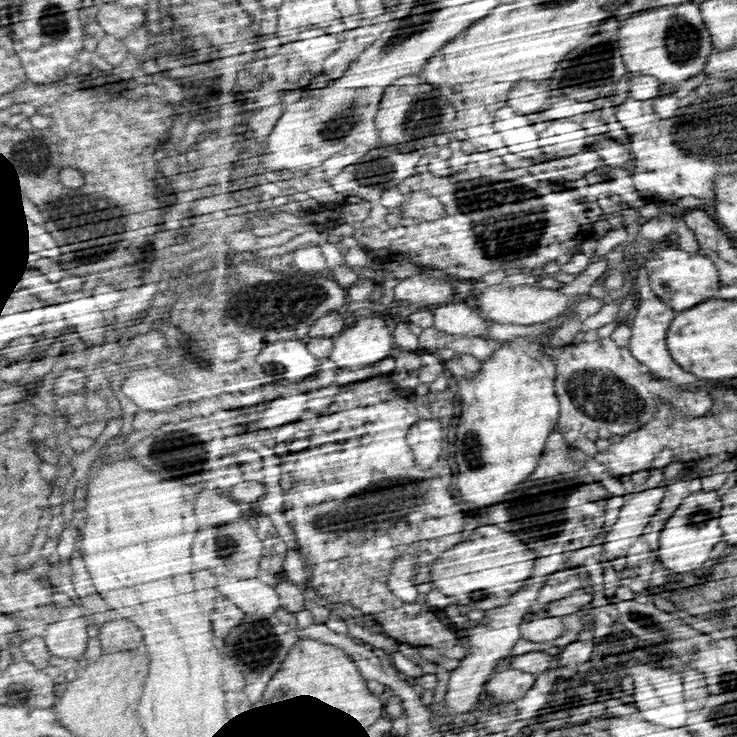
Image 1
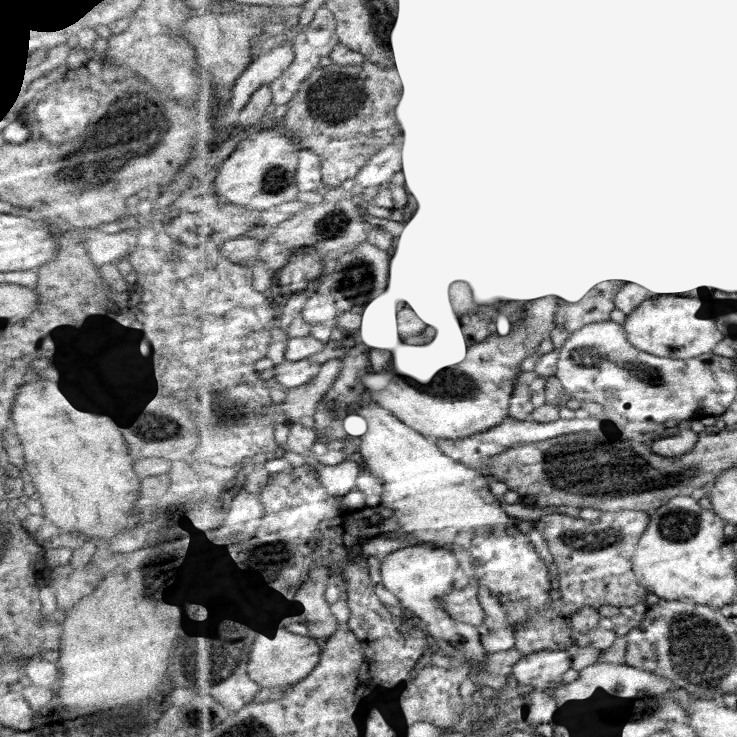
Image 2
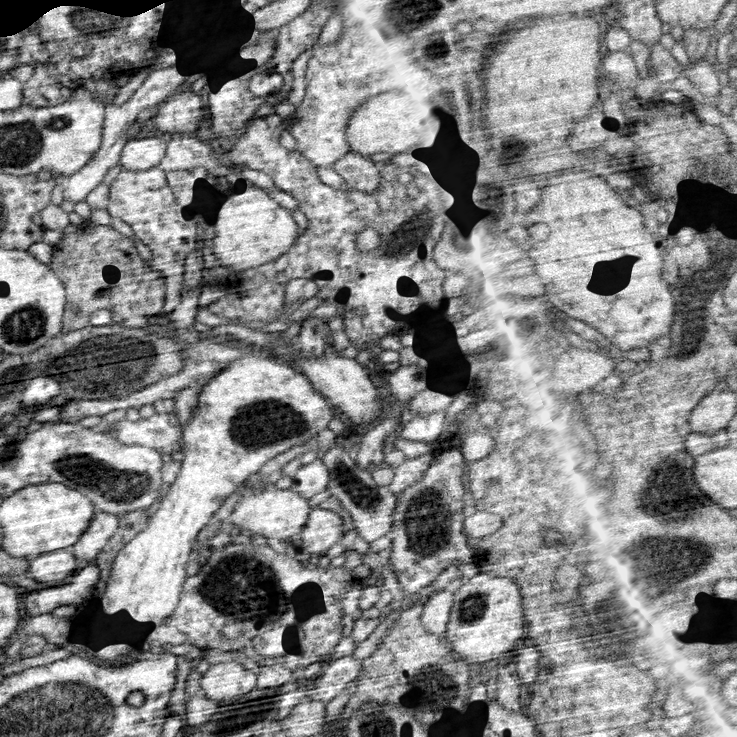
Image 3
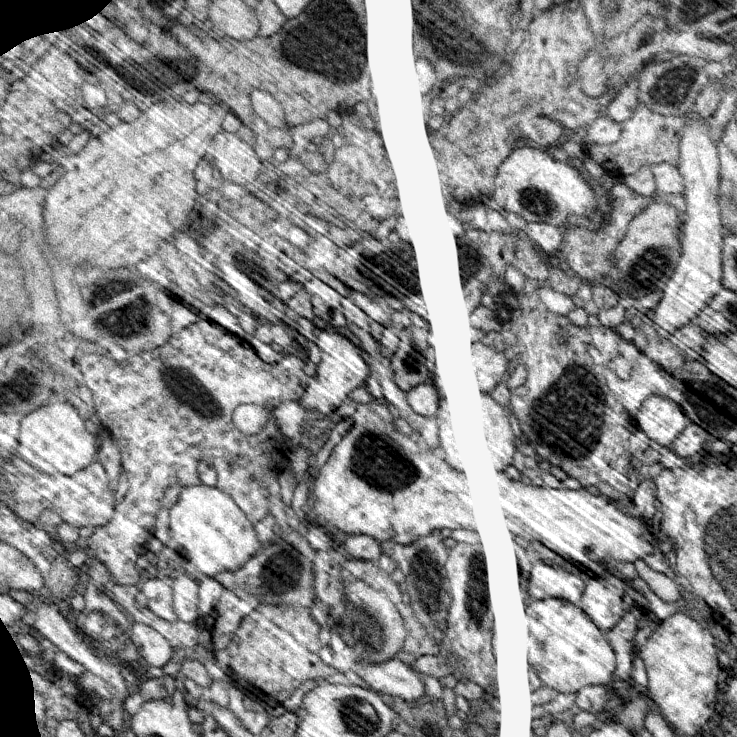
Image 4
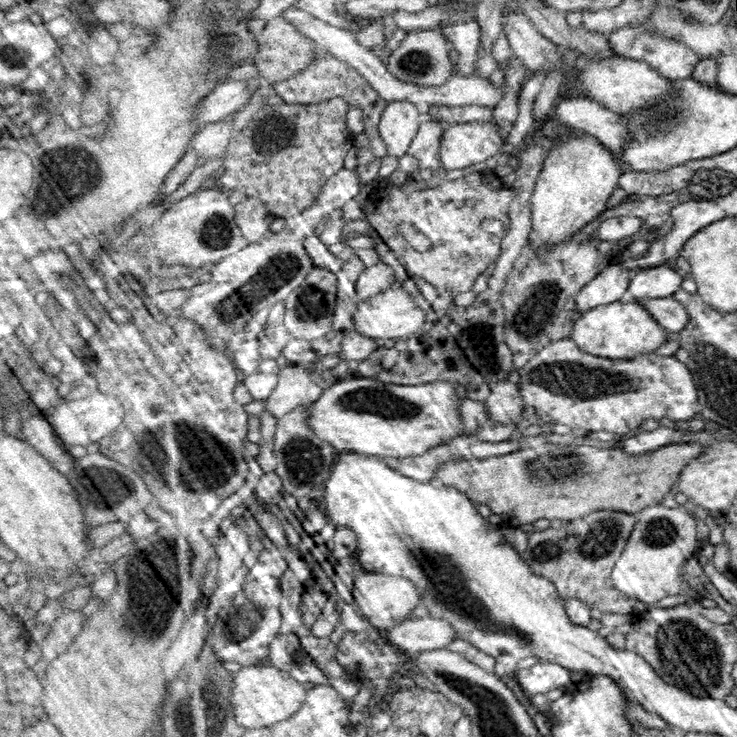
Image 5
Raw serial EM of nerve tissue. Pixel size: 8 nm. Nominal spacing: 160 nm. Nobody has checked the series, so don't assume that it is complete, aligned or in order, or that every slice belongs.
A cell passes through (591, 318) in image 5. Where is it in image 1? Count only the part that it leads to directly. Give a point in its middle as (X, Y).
(722, 339)

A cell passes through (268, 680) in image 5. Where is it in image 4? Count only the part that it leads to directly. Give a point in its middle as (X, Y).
(53, 440)

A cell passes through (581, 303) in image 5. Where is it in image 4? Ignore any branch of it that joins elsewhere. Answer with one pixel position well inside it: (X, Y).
(547, 583)

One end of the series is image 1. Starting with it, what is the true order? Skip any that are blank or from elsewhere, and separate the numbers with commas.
1, 4, 3, 2, 5

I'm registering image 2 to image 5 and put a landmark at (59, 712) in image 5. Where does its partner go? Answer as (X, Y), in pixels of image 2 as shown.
(64, 646)

